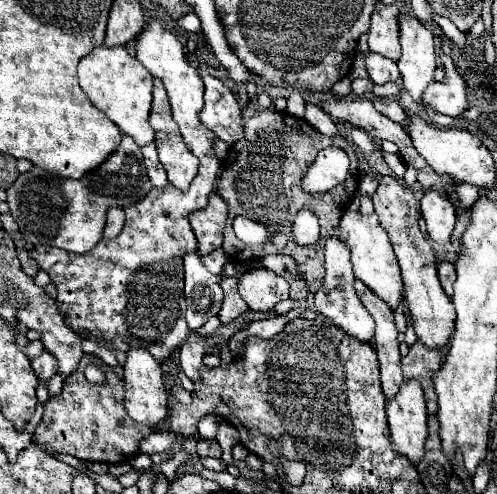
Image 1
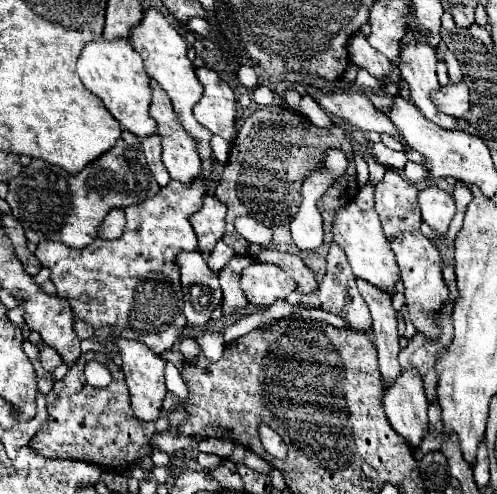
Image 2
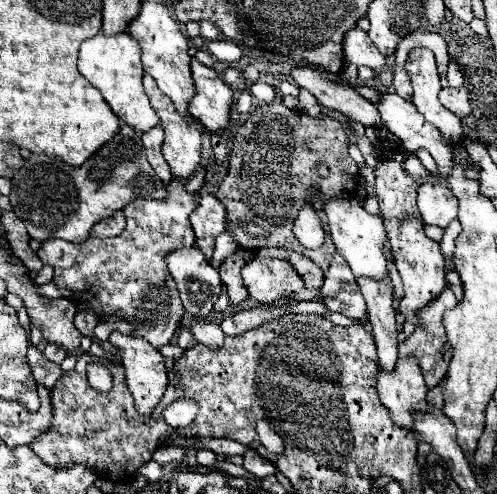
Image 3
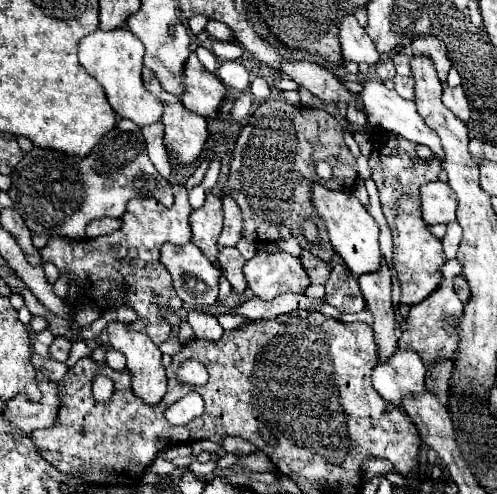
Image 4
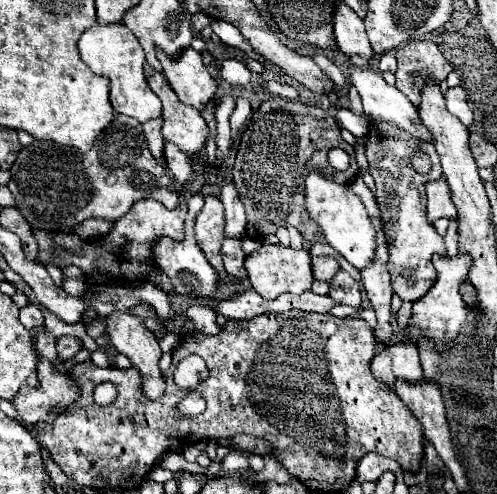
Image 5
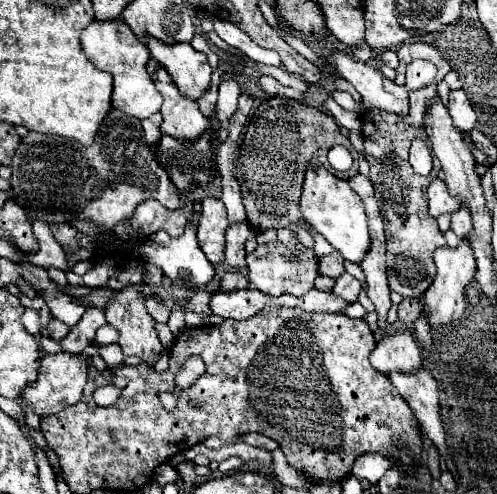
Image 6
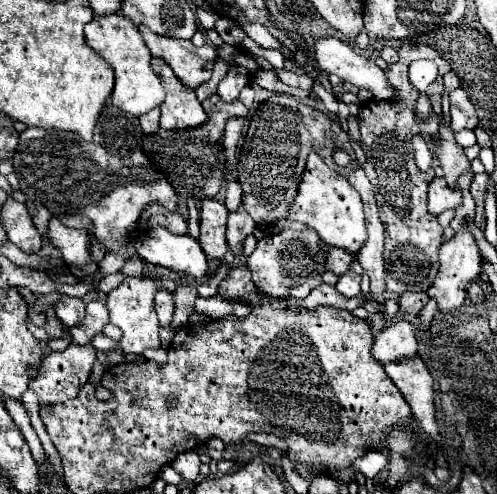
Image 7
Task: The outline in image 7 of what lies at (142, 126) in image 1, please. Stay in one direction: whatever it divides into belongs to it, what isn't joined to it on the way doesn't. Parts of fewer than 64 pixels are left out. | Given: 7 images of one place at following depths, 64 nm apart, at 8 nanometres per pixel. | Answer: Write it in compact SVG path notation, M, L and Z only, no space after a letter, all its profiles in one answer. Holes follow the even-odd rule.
M120 12L106 14L106 16L94 16L84 26L84 36L90 48L94 48L114 70L114 90L112 90L112 104L132 116L142 116L150 112L152 108L160 106L164 102L164 86L156 72L150 66L152 54L148 52L136 24L122 16Z

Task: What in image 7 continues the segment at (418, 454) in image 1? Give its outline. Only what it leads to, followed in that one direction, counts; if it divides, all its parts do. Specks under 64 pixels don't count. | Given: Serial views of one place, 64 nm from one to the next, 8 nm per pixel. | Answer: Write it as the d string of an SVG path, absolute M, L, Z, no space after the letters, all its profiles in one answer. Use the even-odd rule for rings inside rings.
M398 318L388 328L382 328L372 346L372 356L382 364L406 356L416 356L416 352L418 344L414 326L406 318Z

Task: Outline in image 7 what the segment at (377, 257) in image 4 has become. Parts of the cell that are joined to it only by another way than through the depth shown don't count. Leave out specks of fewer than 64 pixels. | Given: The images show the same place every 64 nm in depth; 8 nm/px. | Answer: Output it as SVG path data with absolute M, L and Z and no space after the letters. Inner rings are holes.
M316 152L308 156L306 168L302 172L300 188L296 192L292 208L288 208L288 216L282 216L282 220L276 222L276 226L284 228L296 222L312 226L328 246L338 246L354 254L360 250L362 242L366 240L360 194L350 186L350 182L342 174L332 170Z

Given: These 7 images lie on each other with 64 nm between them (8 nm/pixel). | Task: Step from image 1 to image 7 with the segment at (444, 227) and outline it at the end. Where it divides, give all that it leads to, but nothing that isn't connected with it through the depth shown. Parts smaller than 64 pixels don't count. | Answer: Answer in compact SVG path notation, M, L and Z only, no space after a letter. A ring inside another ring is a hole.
M434 178L428 186L428 210L432 214L442 214L448 208L458 208L462 204L460 188L450 188L444 178Z

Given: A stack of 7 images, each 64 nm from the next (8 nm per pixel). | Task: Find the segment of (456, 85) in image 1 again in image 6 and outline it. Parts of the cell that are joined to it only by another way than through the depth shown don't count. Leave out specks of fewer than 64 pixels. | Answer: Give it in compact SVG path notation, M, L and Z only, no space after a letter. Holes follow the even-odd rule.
M452 90L450 92L450 102L448 102L448 112L456 124L458 130L470 132L476 126L476 114L472 110L470 100L466 98L464 90Z

